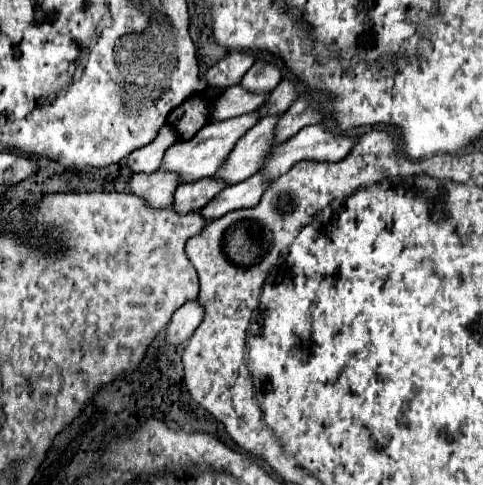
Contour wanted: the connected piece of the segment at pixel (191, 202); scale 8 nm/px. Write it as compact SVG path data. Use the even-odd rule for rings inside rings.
M214 177L198 179L194 183L184 183L184 187L176 189L174 209L180 213L188 213L192 209L202 209L224 187L228 187L228 183L214 179Z

